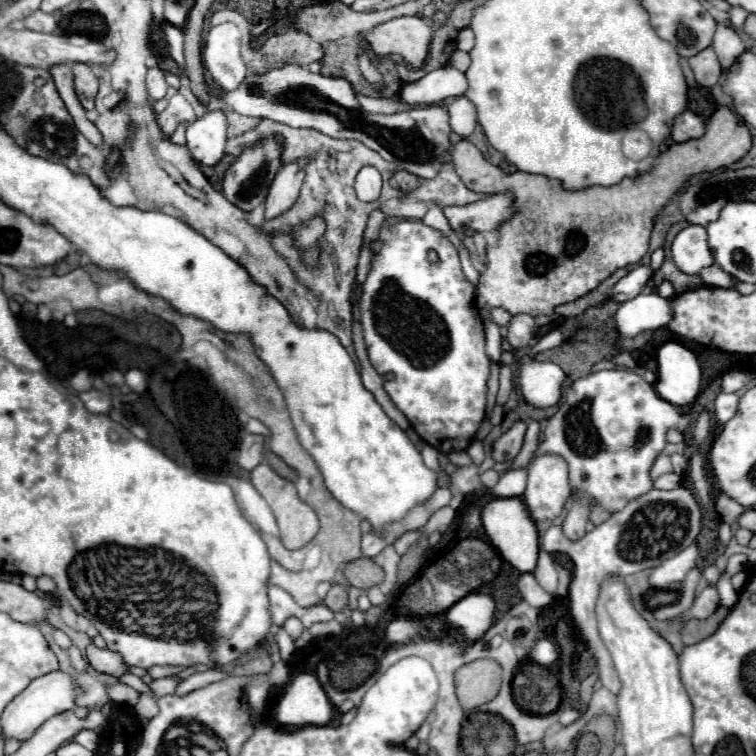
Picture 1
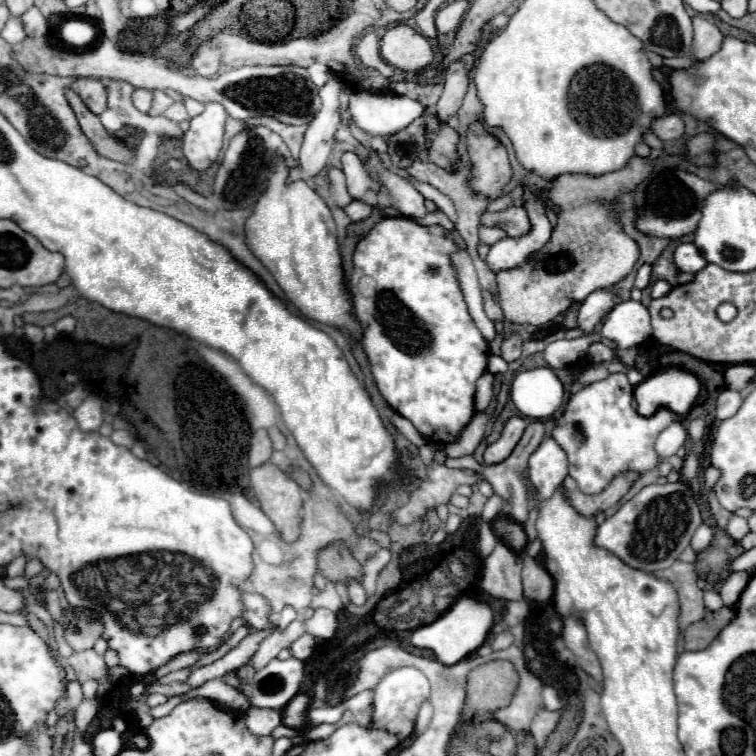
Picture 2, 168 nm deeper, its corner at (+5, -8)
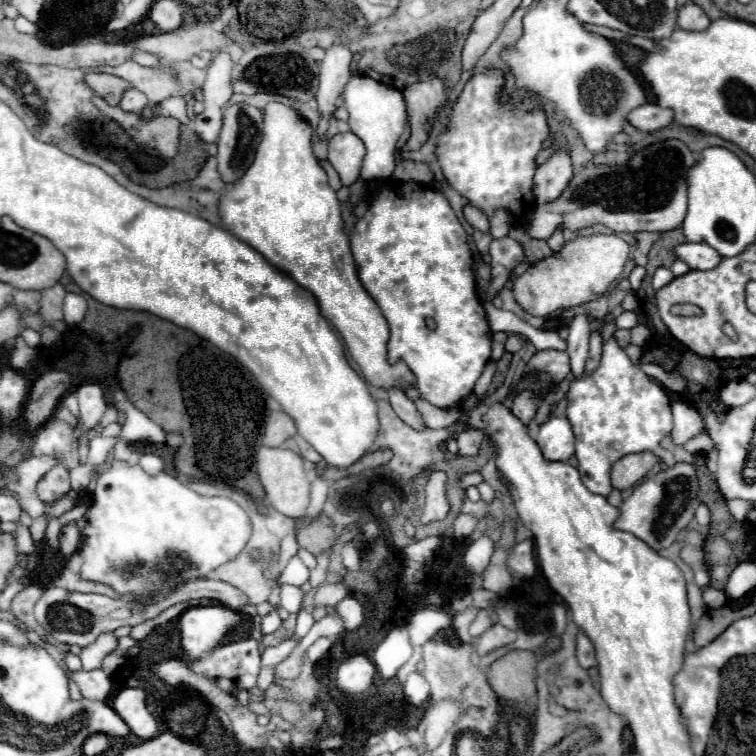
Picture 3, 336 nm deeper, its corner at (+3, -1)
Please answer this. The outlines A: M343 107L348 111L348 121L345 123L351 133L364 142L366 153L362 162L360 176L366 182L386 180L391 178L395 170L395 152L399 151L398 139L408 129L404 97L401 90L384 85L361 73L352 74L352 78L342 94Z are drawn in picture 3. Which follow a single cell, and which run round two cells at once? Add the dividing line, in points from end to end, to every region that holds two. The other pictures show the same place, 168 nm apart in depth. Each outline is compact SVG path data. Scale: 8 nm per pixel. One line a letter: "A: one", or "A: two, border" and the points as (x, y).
A: one

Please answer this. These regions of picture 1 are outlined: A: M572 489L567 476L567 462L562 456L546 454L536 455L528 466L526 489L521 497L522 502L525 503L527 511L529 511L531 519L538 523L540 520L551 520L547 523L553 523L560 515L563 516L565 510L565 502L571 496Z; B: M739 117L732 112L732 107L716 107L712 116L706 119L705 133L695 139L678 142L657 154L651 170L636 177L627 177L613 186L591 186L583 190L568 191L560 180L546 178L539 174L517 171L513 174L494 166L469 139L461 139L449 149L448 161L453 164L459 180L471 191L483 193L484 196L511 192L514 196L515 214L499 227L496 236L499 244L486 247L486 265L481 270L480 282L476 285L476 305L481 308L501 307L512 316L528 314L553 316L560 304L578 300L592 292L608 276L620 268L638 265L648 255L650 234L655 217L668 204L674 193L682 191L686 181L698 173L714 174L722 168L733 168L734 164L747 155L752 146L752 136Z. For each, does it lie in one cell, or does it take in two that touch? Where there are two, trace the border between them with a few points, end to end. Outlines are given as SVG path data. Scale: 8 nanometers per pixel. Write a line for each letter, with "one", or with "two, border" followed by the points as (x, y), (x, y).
A: one
B: one

